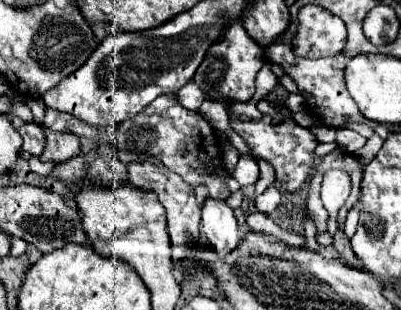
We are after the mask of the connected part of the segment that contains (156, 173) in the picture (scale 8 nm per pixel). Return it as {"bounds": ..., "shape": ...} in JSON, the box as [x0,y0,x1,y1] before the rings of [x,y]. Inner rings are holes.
{"bounds":[127,162,201,246],"shape":[[[131,162],[127,164],[129,170],[129,182],[147,190],[155,190],[159,196],[159,202],[165,206],[167,210],[167,232],[171,236],[171,242],[177,246],[185,246],[185,244],[195,244],[199,242],[201,234],[199,234],[199,222],[201,222],[201,206],[195,200],[193,188],[179,176],[173,174],[167,166],[163,166],[161,162],[137,162],[137,166],[131,166]]]}

